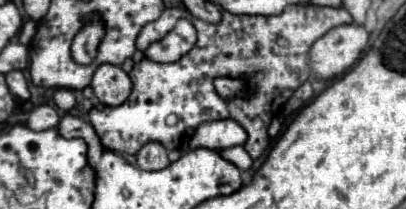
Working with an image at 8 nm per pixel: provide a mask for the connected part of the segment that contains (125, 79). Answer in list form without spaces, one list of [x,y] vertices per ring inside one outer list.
[[[104,63],[96,69],[90,85],[98,101],[104,105],[122,105],[132,91],[132,81],[128,73],[122,67],[110,63]]]

